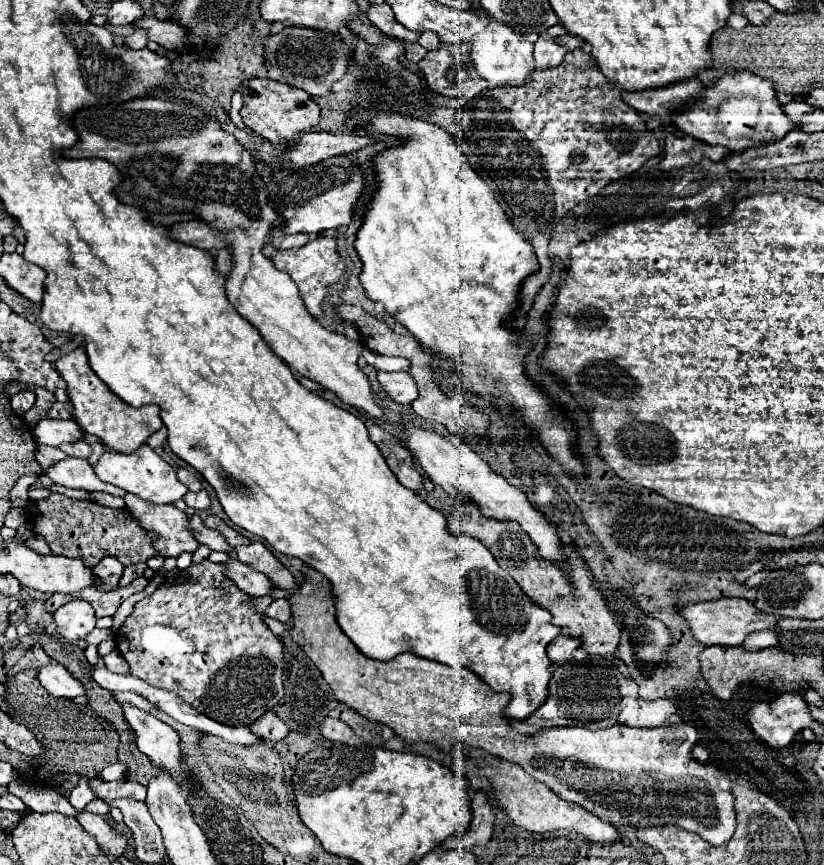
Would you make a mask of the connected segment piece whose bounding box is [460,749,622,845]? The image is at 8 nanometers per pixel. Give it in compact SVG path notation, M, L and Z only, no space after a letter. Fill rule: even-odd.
M474 749L460 751L460 755L468 763L480 767L480 775L490 779L490 783L494 785L498 803L504 807L504 811L510 815L510 819L516 825L520 825L520 827L524 827L528 831L534 831L534 833L570 829L570 831L576 831L576 833L584 835L588 841L594 841L598 845L612 845L612 843L618 843L622 839L614 825L598 819L596 815L588 813L586 809L578 807L576 803L560 799L546 783L536 781L534 777L530 777L518 763L508 763L508 761L502 761L502 759L496 759L496 757L488 757L480 749L476 749L476 751Z

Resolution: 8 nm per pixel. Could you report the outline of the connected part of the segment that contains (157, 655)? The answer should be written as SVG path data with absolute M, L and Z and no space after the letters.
M202 561L196 563L184 571L180 571L180 583L162 583L152 595L148 595L146 599L138 601L134 605L134 611L130 613L130 617L124 621L124 625L120 627L120 631L116 631L116 643L118 643L118 651L124 655L124 659L130 665L130 673L142 681L146 681L152 687L158 689L166 689L176 693L184 703L192 705L194 709L202 711L204 715L208 715L210 719L224 723L224 725L250 725L254 723L258 717L262 717L266 711L270 711L280 699L282 699L282 671L284 671L284 645L282 641L268 629L268 625L264 623L264 615L256 613L254 607L254 597L250 597L248 593L242 593L228 577L226 577L226 567L222 563L212 563L212 561Z

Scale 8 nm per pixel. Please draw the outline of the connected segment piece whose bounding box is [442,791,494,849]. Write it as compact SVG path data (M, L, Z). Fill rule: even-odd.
M476 791L474 799L472 799L472 821L470 827L464 831L462 837L450 837L442 843L444 849L474 849L476 845L484 845L490 837L492 837L492 829L494 829L494 807L486 795L486 791Z

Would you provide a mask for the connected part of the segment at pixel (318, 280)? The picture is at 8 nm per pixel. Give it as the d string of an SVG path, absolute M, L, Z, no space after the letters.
M318 235L314 241L308 241L304 247L298 249L276 249L272 243L268 243L262 253L282 271L286 271L292 281L298 285L300 295L308 307L308 311L314 317L322 317L322 301L328 295L328 285L338 283L344 277L346 271L346 263L340 257L340 253L336 251L336 239L334 237L326 237L326 235Z

